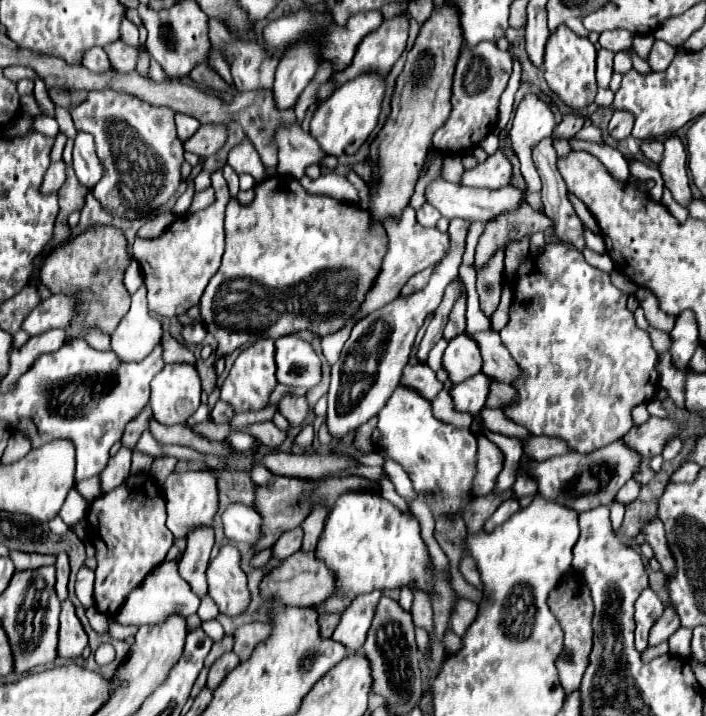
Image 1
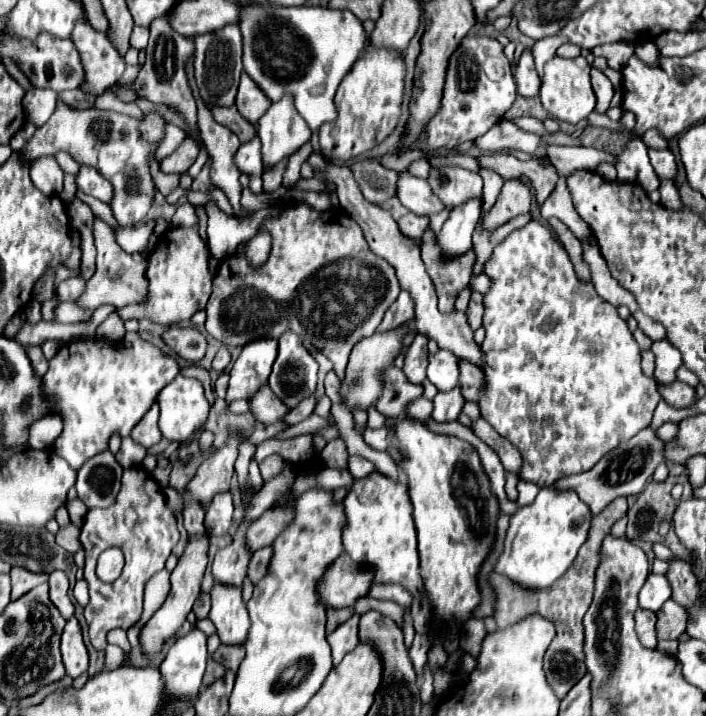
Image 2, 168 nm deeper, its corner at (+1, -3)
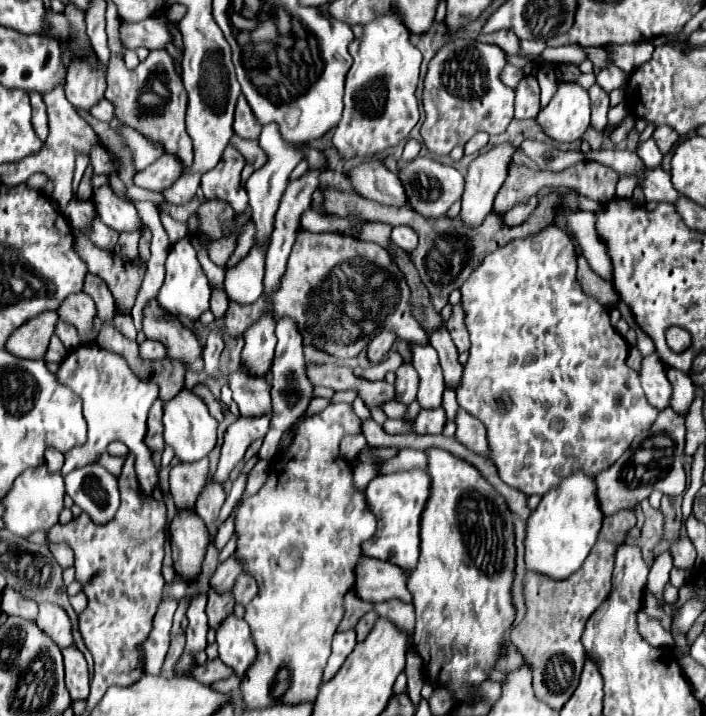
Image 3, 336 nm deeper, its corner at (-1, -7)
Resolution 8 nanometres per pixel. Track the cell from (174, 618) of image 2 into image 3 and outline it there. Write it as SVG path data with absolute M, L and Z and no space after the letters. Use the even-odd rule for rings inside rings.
M179 509L167 531L173 549L175 571L179 571L183 579L193 581L201 571L201 563L209 545L209 531L205 523L201 523L197 513Z

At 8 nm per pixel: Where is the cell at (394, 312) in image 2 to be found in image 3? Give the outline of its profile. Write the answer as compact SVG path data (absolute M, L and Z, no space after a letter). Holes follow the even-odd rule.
M389 331L377 333L377 335L373 337L373 341L369 343L369 347L367 347L367 359L369 359L371 363L383 361L383 357L385 357L387 351L391 349L393 341L395 341L395 335L393 335L393 333L389 333Z

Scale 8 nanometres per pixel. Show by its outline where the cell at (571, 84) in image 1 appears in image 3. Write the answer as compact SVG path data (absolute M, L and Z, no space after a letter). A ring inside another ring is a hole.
M561 83L549 105L537 115L537 123L553 141L571 143L587 131L589 113L589 93L577 83Z

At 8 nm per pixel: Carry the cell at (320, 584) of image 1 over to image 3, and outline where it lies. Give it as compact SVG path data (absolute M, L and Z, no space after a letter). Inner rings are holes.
M365 557L357 567L355 589L363 601L381 603L389 599L399 599L403 603L411 603L409 589L405 587L407 577L409 573L401 571L401 567L393 563Z

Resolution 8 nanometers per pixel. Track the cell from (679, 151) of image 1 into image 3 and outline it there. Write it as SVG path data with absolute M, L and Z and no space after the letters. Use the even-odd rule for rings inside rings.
M647 139L645 143L637 145L637 151L635 151L635 153L637 153L639 159L645 163L645 167L659 167L659 165L661 165L663 155L661 155L661 151L657 149L657 145L655 145L653 139Z

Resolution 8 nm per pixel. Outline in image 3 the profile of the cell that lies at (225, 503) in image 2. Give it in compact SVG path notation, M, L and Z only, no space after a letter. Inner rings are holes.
M209 481L209 483L203 487L201 495L197 497L195 511L197 511L197 515L205 521L205 525L207 525L207 529L209 529L211 535L217 533L217 527L219 527L217 515L219 515L219 509L221 509L223 501L225 501L225 491L223 491L223 487L221 487L219 483L215 483L215 481Z

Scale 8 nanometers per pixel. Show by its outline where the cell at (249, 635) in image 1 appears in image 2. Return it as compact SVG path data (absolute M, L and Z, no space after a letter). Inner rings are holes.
M239 643L239 647L221 645L221 647L213 653L213 657L215 657L217 661L221 661L227 669L237 671L237 667L241 665L241 661L243 661L243 657L245 657L245 645L243 645L243 643Z

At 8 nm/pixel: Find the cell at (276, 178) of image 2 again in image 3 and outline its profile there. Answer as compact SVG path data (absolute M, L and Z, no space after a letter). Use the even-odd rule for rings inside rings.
M247 223L241 239L237 241L235 251L231 253L231 257L229 257L229 261L227 261L227 269L229 269L229 267L235 267L241 259L245 259L245 255L249 253L251 247L253 247L253 223Z

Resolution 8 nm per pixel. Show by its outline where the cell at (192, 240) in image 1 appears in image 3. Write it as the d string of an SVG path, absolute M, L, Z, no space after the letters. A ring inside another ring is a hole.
M185 237L181 239L177 245L173 245L169 249L169 257L167 257L167 277L165 283L159 291L159 305L167 311L171 311L173 315L183 315L191 321L199 319L201 313L205 313L209 309L209 297L211 297L211 289L207 283L207 277L197 261L197 253L191 245L191 239Z

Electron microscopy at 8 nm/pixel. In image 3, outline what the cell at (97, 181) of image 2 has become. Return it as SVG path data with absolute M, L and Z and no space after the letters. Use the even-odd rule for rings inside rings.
M99 187L93 191L93 199L97 203L97 213L101 221L119 231L143 231L143 221L135 209L133 203L125 203L121 197L117 197L109 187Z

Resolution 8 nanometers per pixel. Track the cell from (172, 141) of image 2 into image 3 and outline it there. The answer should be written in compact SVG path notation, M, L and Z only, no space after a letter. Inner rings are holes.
M121 127L119 135L123 137L125 147L131 151L131 159L133 159L135 171L141 171L141 169L149 167L153 161L157 161L163 155L161 145L155 145L153 141L149 141L141 133L133 131L131 127Z

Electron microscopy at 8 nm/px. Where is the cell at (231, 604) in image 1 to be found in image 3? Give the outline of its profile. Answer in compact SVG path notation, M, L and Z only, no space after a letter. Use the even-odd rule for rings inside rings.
M235 615L227 617L217 629L217 645L219 645L219 659L227 667L231 667L235 675L243 679L247 669L257 659L257 647L253 643L249 625L237 619Z

